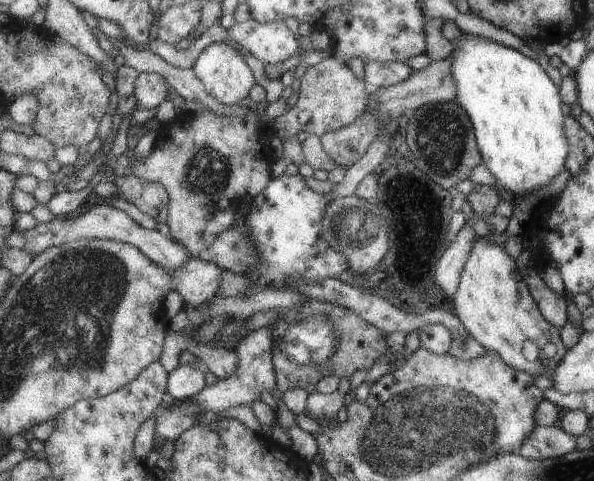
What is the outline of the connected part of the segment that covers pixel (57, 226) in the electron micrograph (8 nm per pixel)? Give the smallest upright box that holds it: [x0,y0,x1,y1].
[22,205,188,271]

